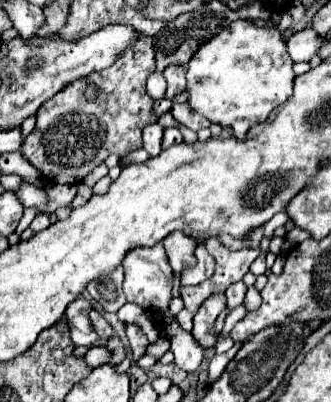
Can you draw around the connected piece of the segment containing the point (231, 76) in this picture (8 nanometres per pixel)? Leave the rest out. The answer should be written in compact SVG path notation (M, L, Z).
M234 20L216 38L202 44L188 62L188 104L210 122L232 128L234 136L242 140L254 124L264 122L276 106L292 96L292 64L277 28L260 27L252 20Z

